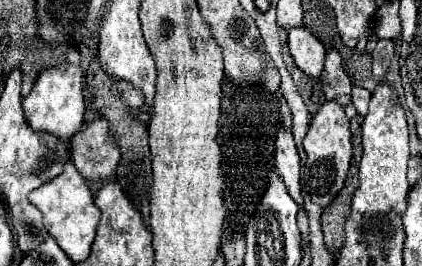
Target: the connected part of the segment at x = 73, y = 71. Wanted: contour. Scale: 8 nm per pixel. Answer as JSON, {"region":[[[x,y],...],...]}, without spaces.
{"region":[[[61,64],[59,68],[47,68],[39,74],[31,94],[23,100],[23,114],[29,128],[37,132],[49,132],[59,140],[69,140],[73,132],[83,124],[85,116],[85,94],[83,94],[83,72],[79,64]]]}

